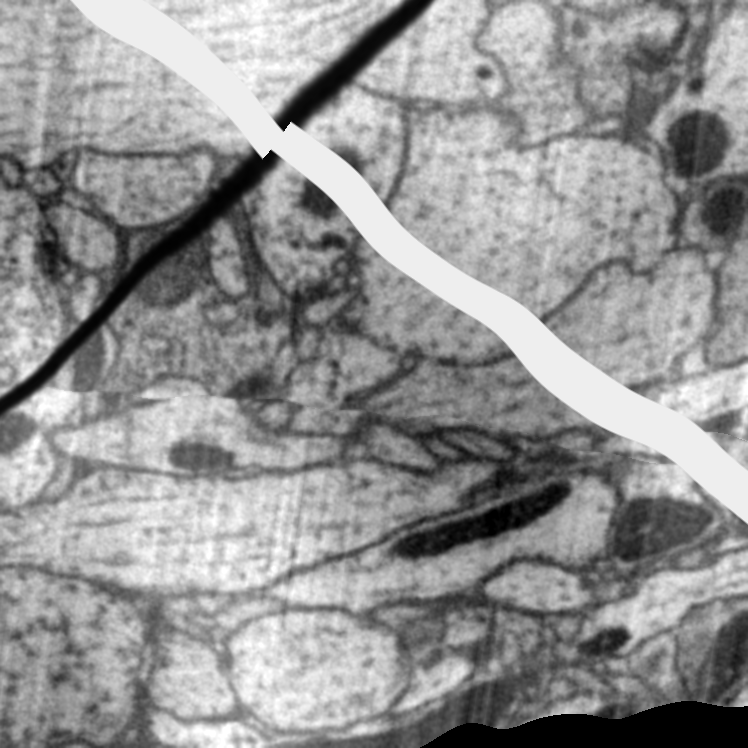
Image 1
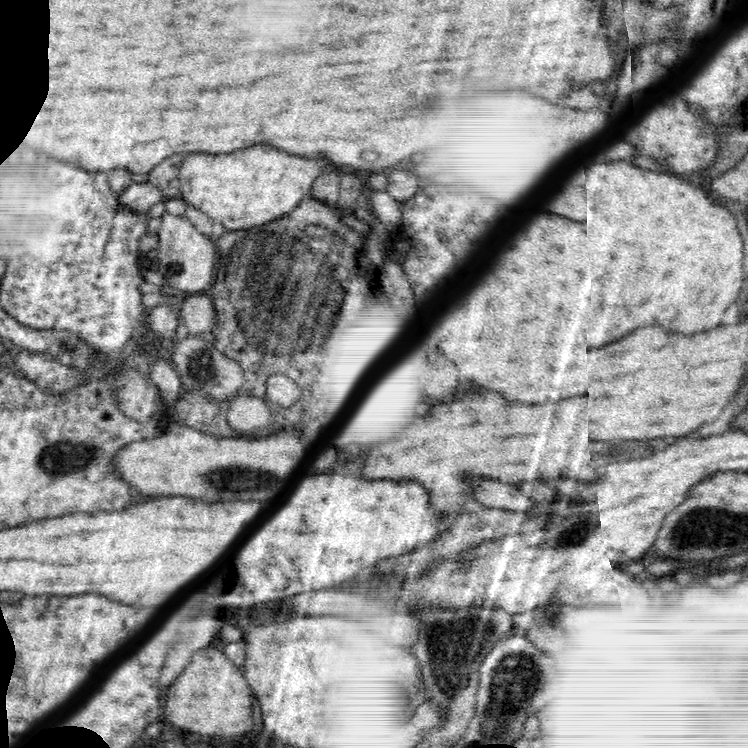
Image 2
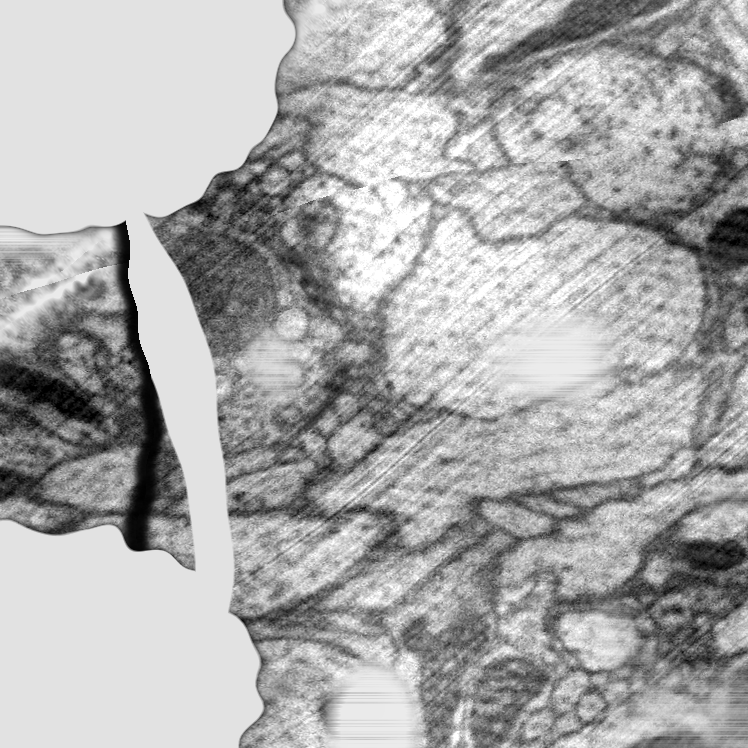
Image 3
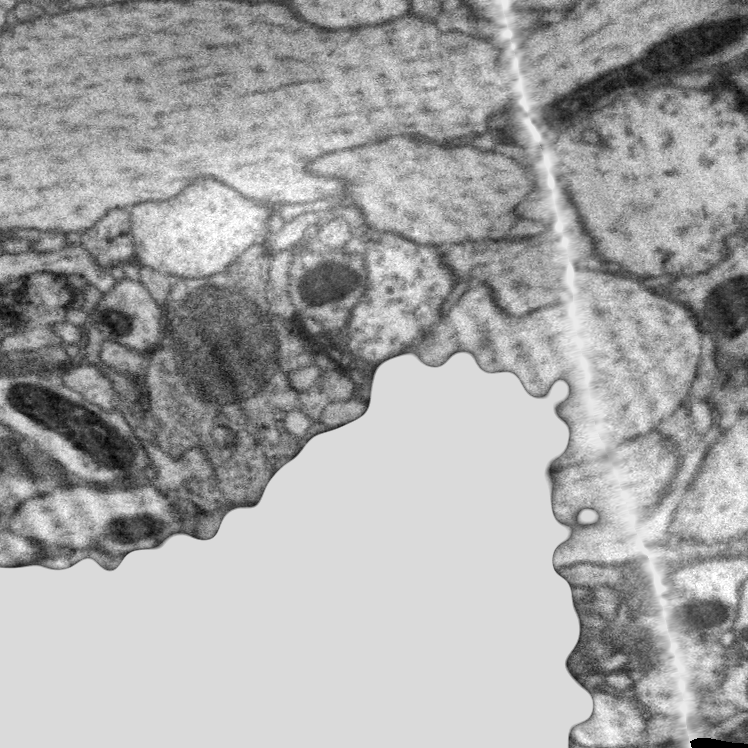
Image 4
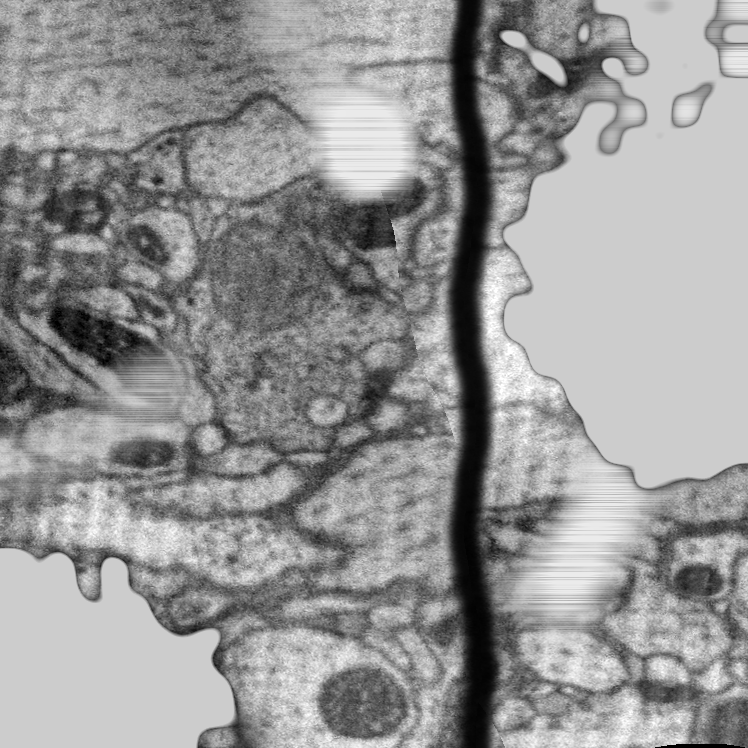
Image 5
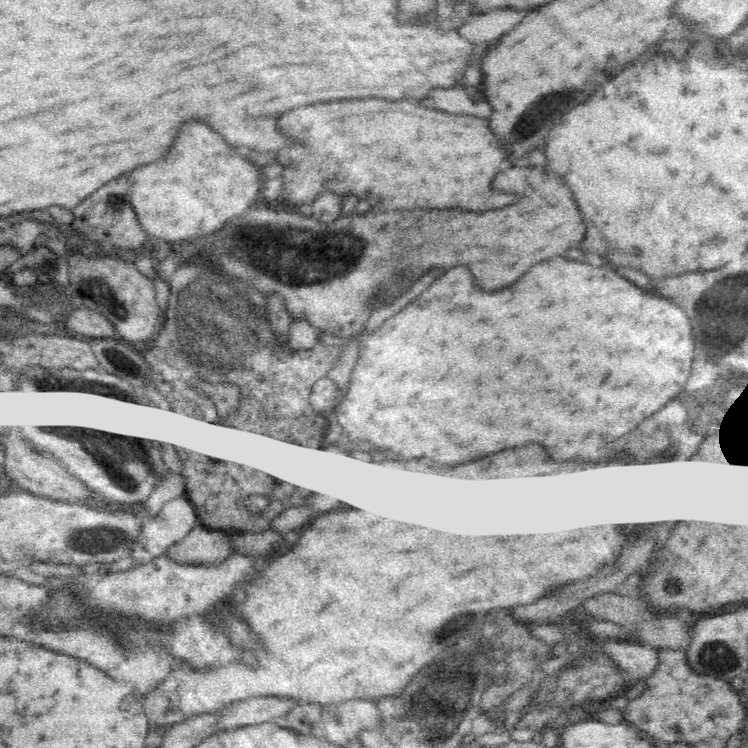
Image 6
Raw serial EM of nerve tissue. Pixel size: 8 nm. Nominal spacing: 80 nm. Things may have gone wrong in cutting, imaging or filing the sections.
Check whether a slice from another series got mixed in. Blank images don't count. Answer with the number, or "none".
none

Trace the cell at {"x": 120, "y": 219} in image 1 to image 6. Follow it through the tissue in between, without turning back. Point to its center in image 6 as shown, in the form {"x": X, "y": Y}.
{"x": 200, "y": 187}

